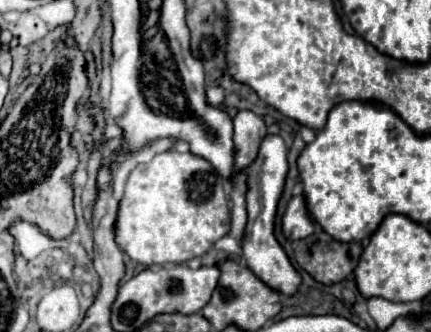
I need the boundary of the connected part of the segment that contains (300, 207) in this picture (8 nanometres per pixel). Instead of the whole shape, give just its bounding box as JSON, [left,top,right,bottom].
[283,195,315,241]

